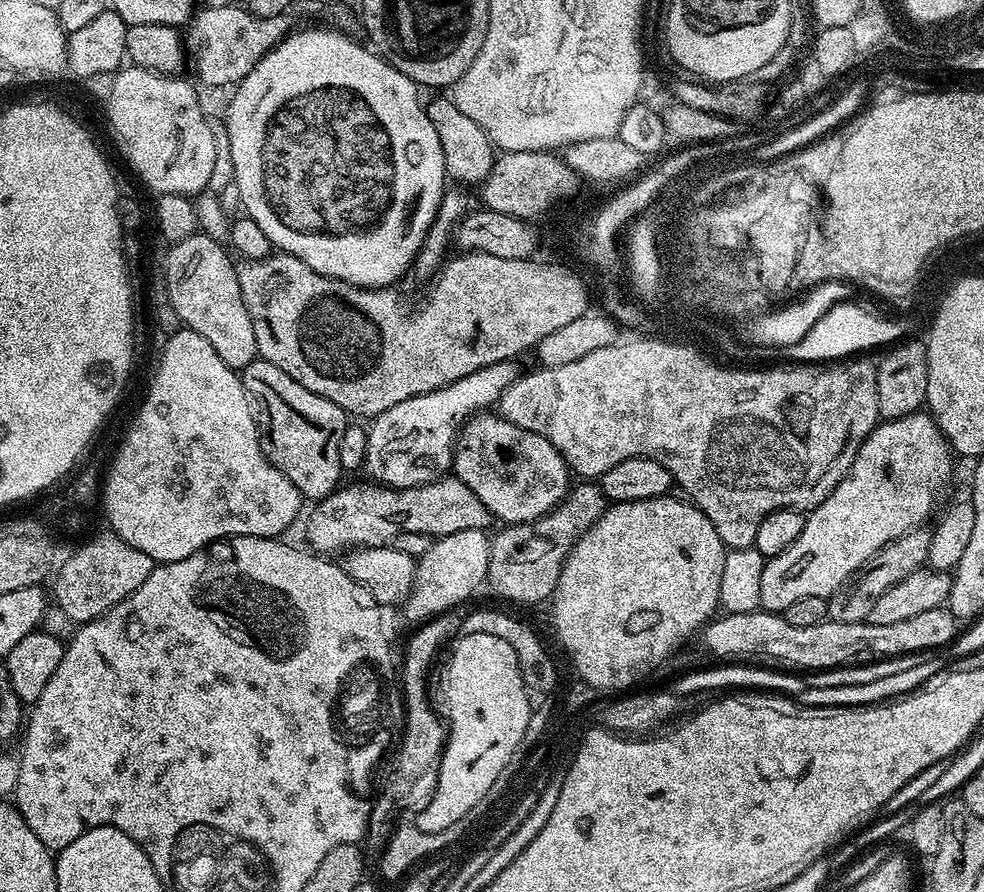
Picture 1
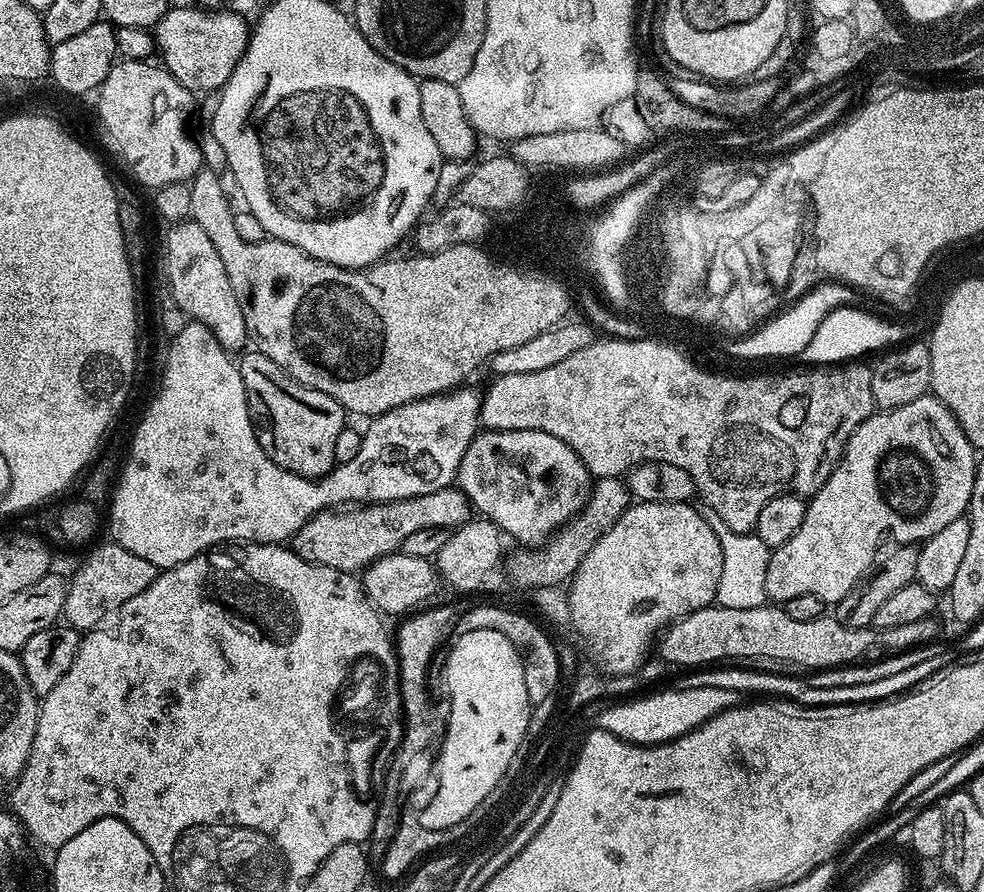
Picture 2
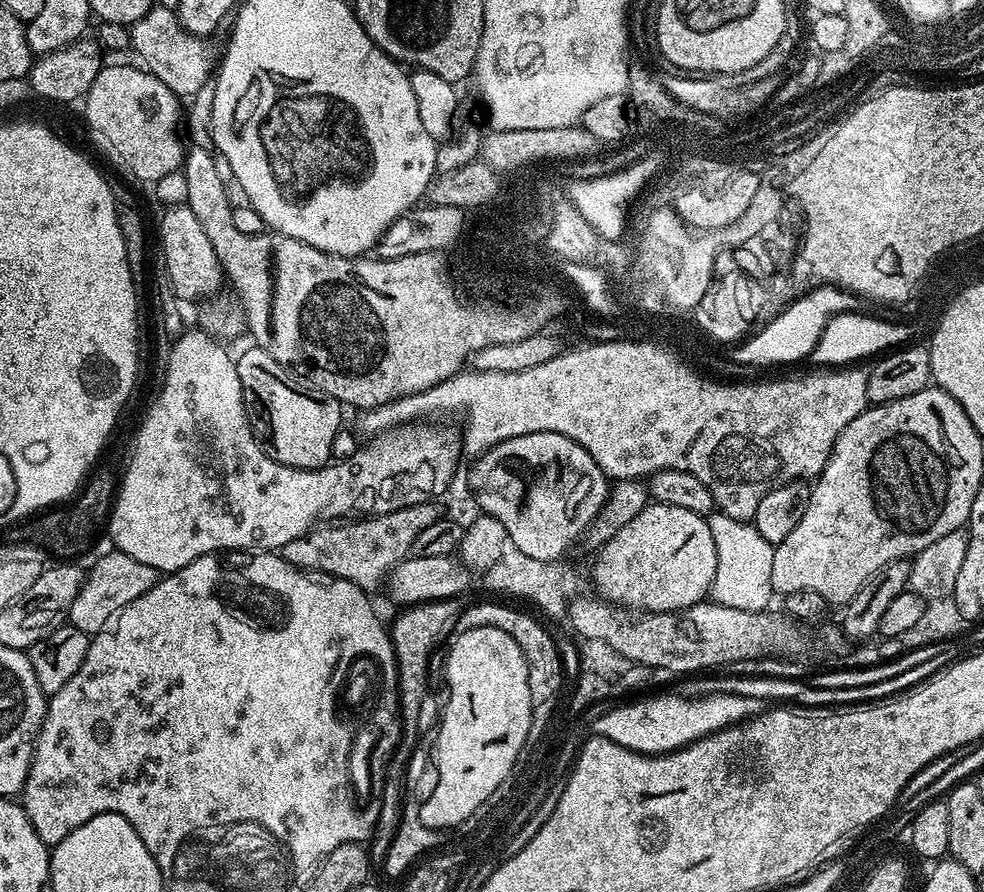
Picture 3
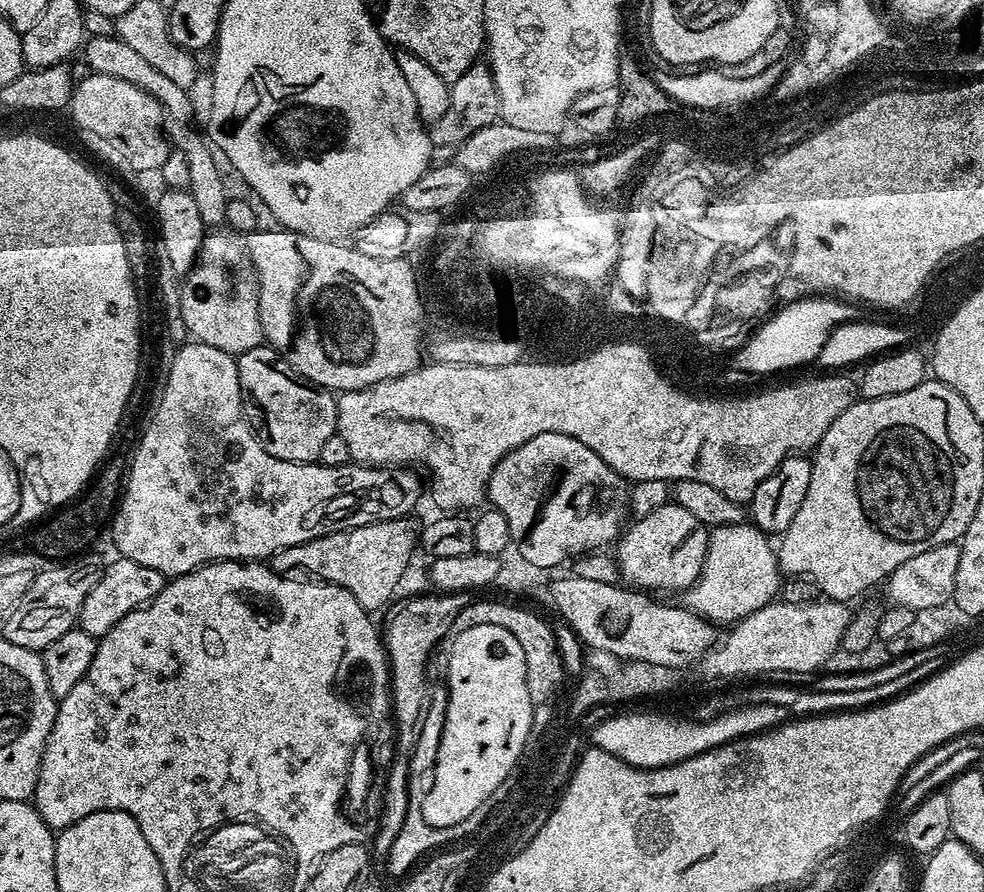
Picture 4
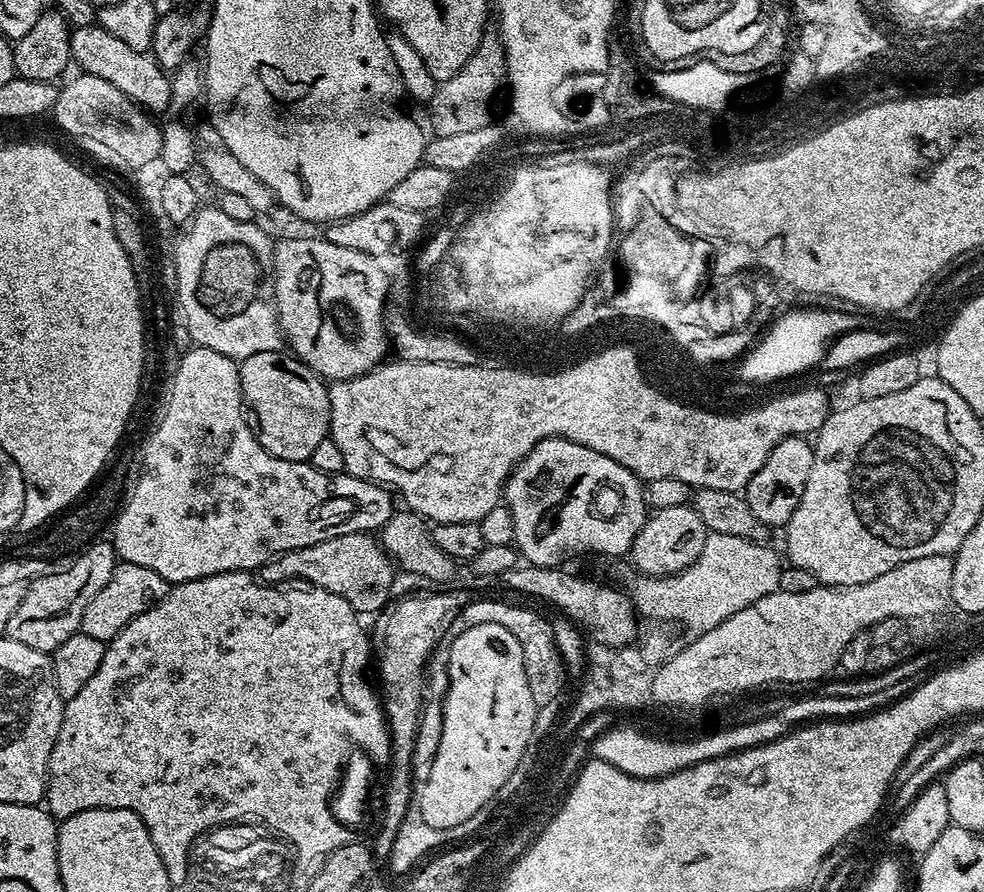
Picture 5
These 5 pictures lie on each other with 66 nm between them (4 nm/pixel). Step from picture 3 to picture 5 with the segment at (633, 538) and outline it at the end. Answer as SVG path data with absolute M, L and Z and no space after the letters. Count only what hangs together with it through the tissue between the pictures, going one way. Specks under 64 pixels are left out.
M688 504L670 506L670 510L655 510L634 538L630 560L635 569L649 576L670 576L686 571L702 552L709 531L702 518Z

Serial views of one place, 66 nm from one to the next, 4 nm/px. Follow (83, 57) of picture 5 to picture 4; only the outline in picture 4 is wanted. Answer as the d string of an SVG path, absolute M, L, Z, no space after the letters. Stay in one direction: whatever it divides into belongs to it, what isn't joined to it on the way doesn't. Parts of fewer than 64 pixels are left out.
M91 36L85 39L82 45L82 57L88 63L89 73L110 74L114 78L122 78L134 86L138 86L146 94L150 94L164 108L164 130L173 145L186 154L186 163L190 166L190 182L187 191L192 193L194 203L198 206L198 214L202 214L205 226L220 226L224 224L224 211L228 205L229 197L224 196L225 177L216 165L218 156L210 147L209 141L198 129L192 125L192 100L189 93L182 86L170 82L166 74L154 70L150 62L143 58L132 47L126 46L116 36Z

